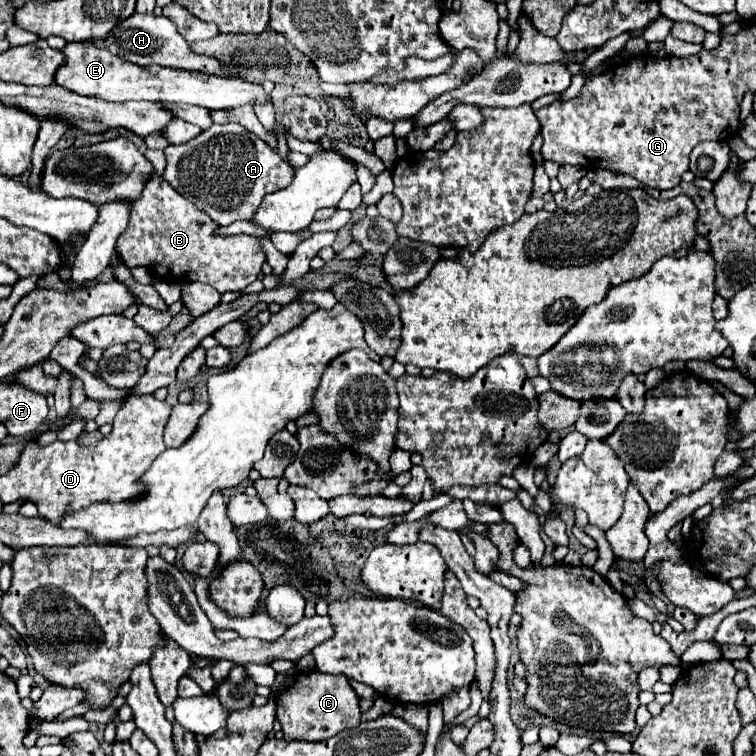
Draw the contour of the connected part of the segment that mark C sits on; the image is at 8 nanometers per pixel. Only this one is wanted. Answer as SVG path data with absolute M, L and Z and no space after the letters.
M300 670L276 694L276 718L282 724L286 740L320 742L332 738L342 728L354 728L360 724L360 696L354 692L346 676L330 676L318 670Z

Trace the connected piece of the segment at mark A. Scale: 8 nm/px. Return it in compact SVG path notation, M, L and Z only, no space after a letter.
M214 124L188 144L172 144L164 152L168 160L164 180L220 226L228 226L236 220L250 220L262 198L290 186L296 174L274 148L240 124Z

